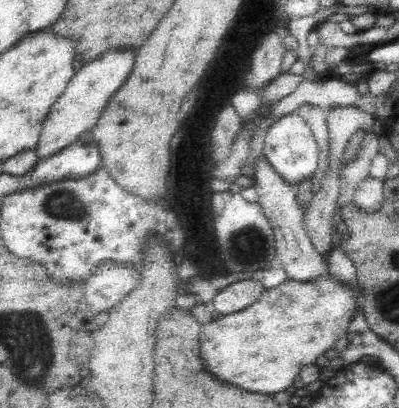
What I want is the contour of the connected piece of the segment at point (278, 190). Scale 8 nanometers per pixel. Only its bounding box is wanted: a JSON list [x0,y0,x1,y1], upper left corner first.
[250,153,328,283]

